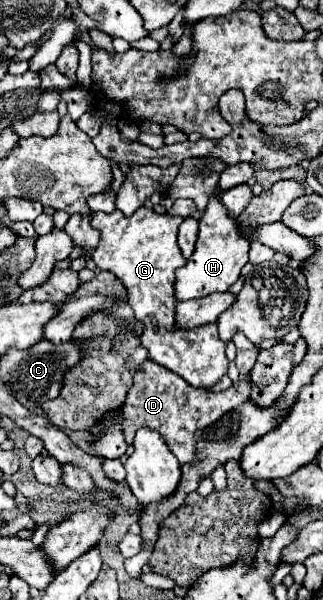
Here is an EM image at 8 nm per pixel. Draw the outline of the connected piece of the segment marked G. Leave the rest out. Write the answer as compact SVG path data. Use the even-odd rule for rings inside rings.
M140 208L132 216L120 214L120 210L114 210L108 216L94 214L92 228L100 232L100 244L92 252L92 260L100 270L112 272L124 284L128 304L134 308L136 320L144 324L140 342L144 348L148 348L150 358L182 376L188 384L196 388L208 388L226 374L226 344L218 338L216 324L194 330L176 328L178 300L174 296L174 272L186 262L176 244L176 232L180 224L180 216L156 214L148 208ZM150 318L156 320L156 328Z

